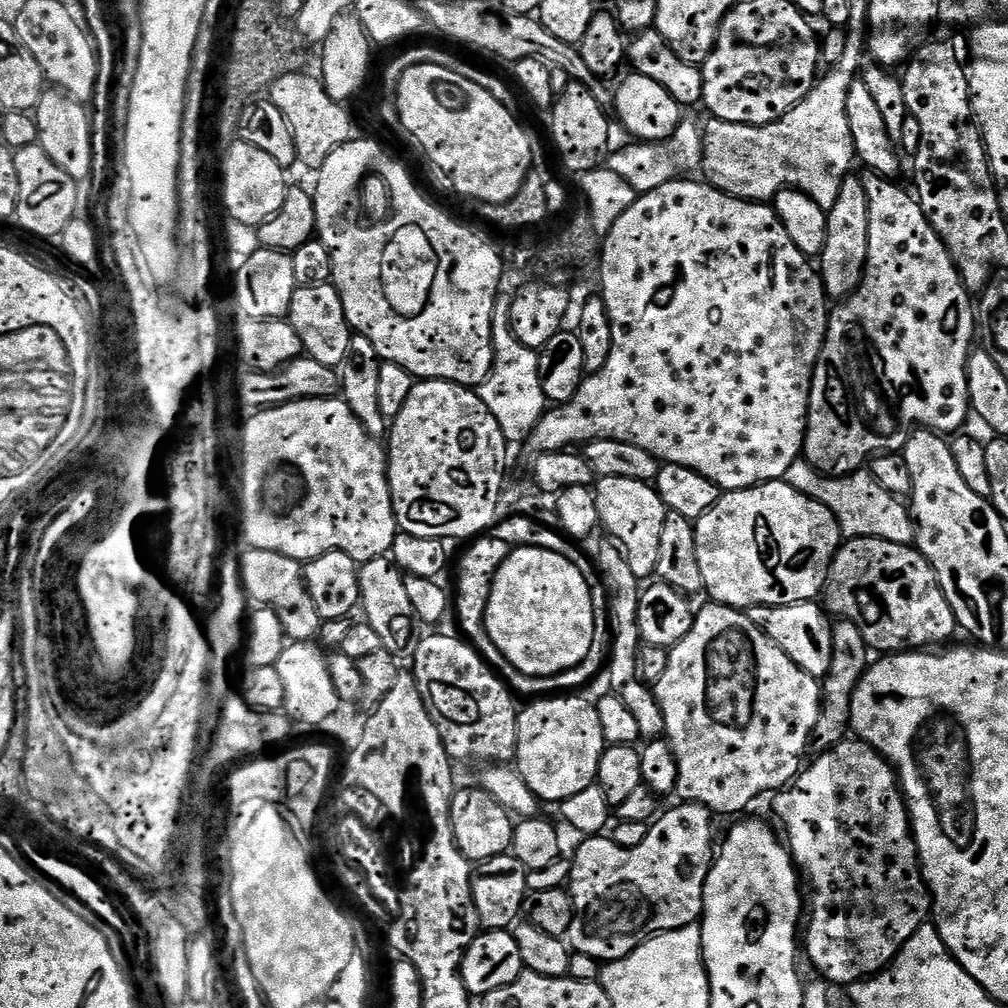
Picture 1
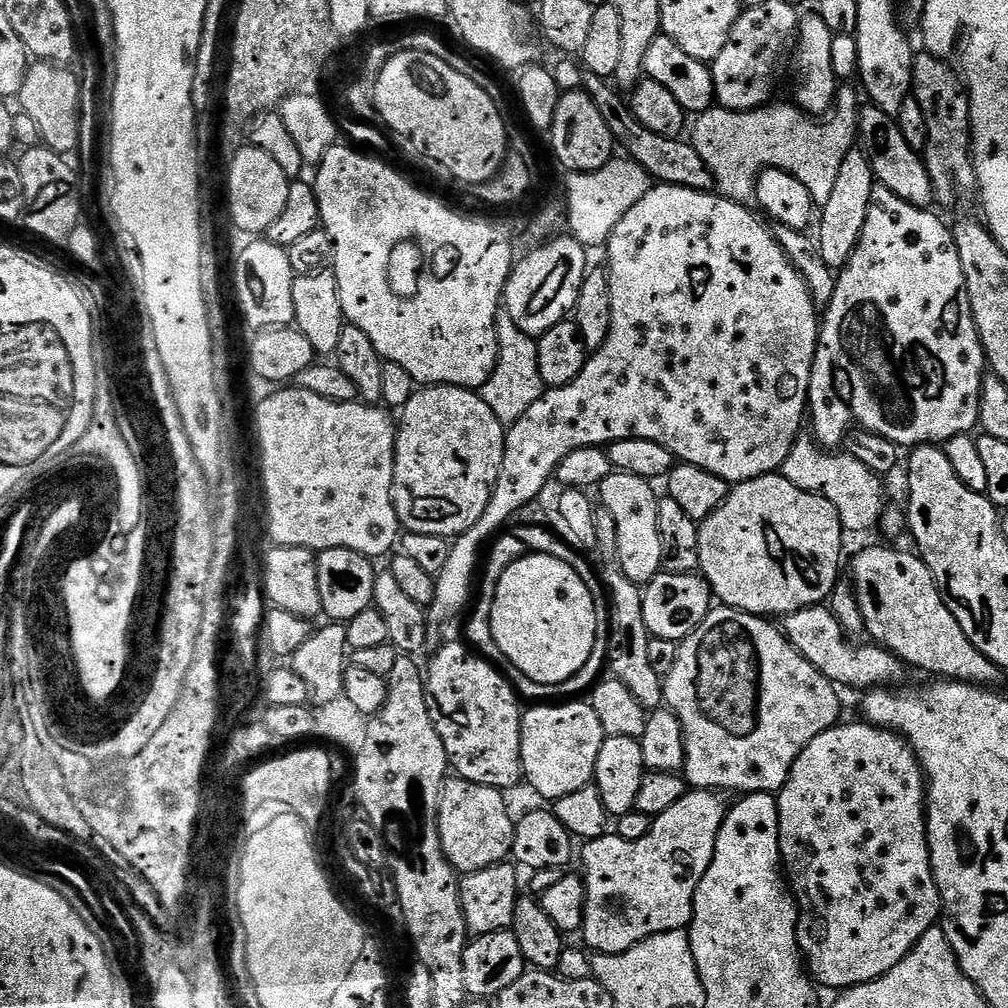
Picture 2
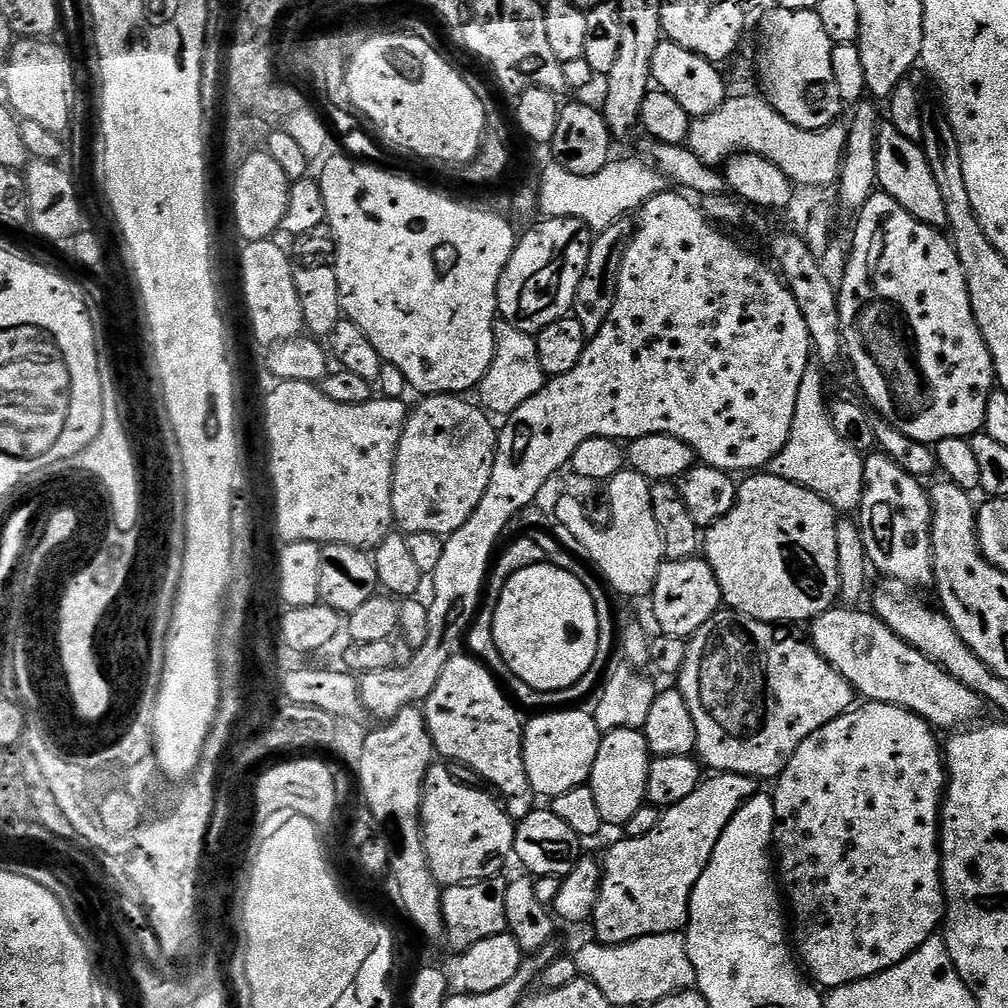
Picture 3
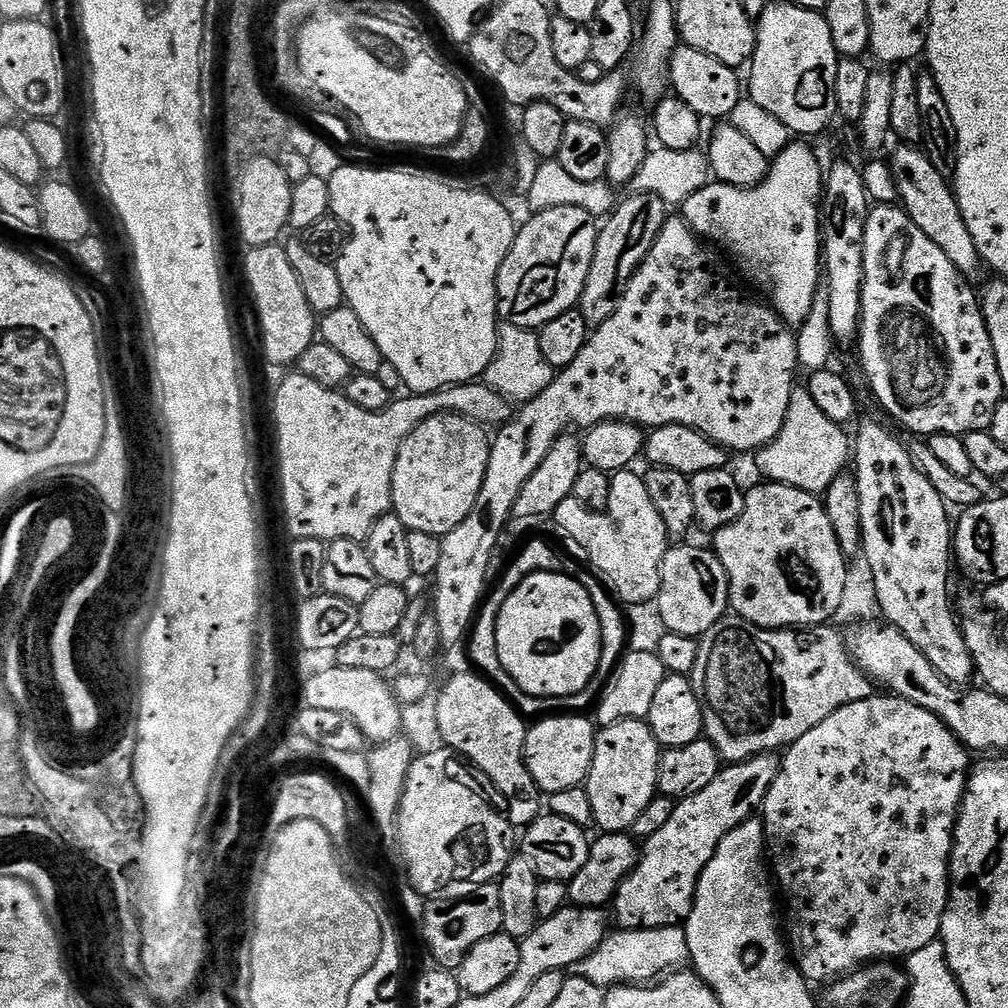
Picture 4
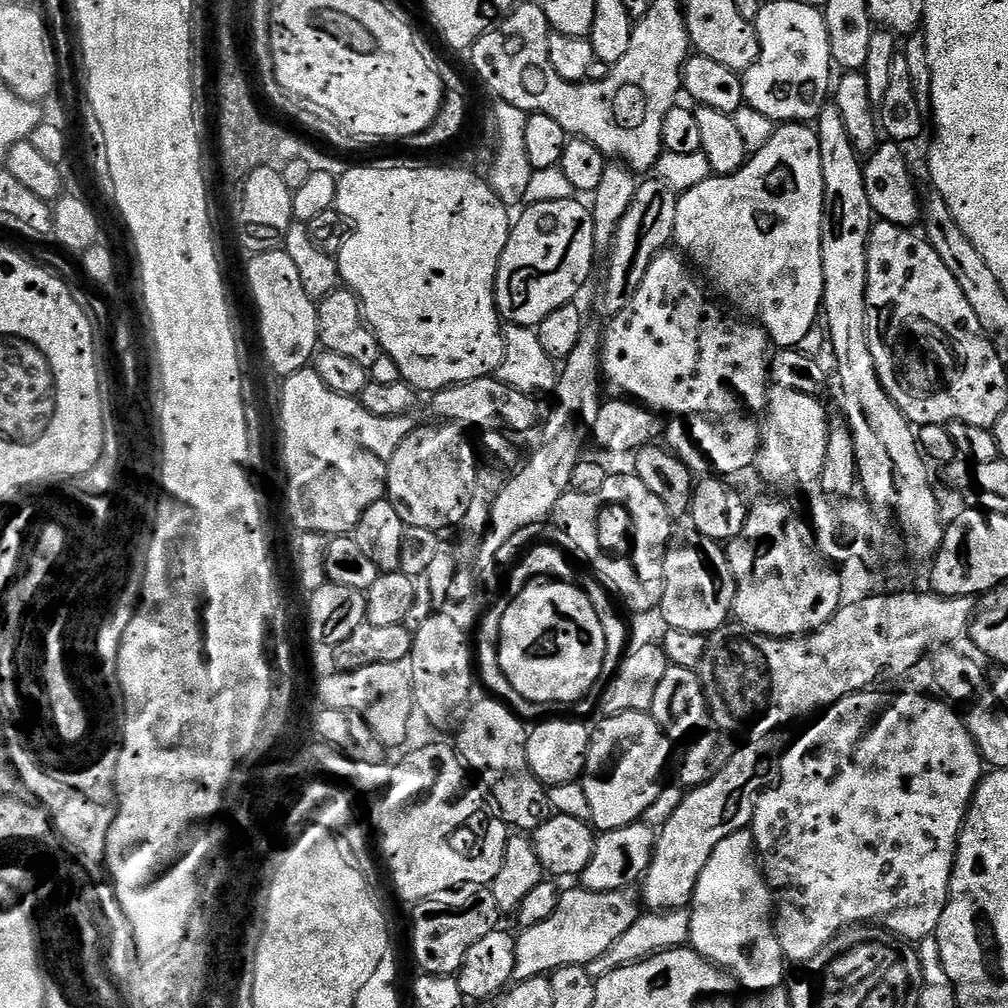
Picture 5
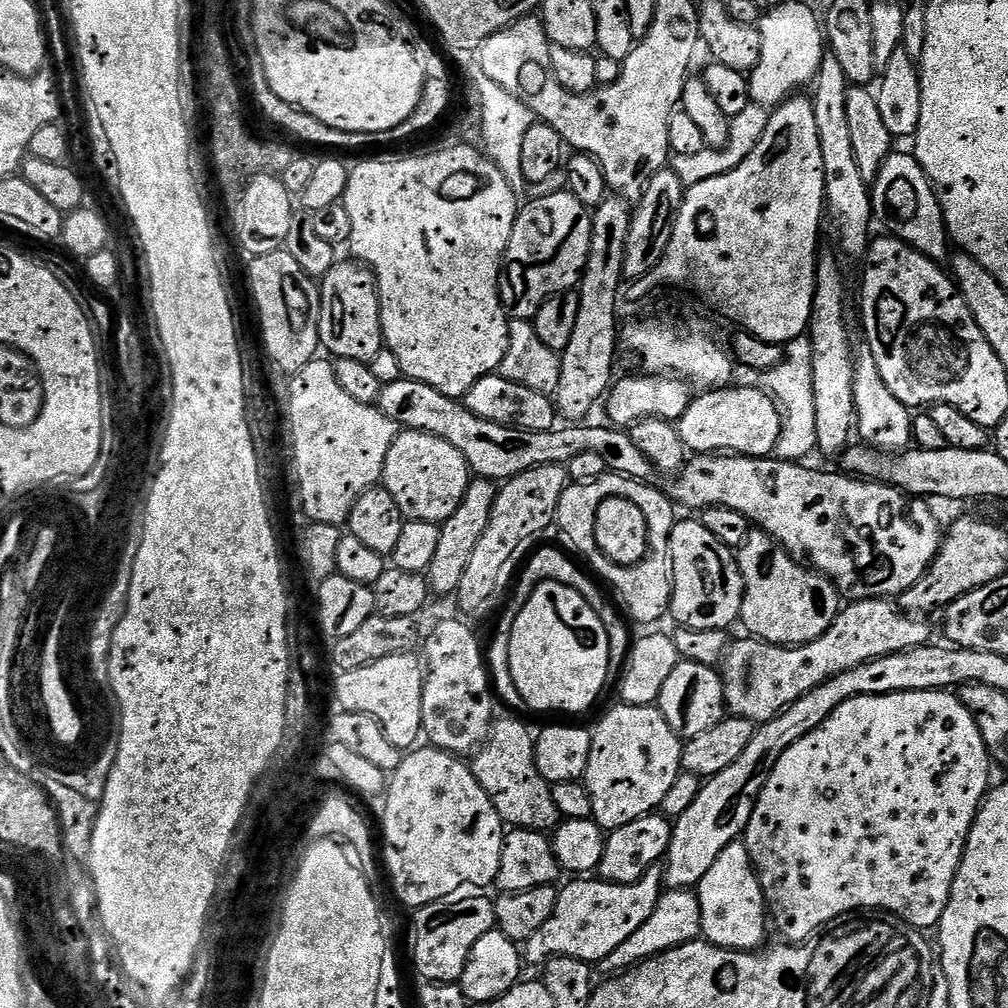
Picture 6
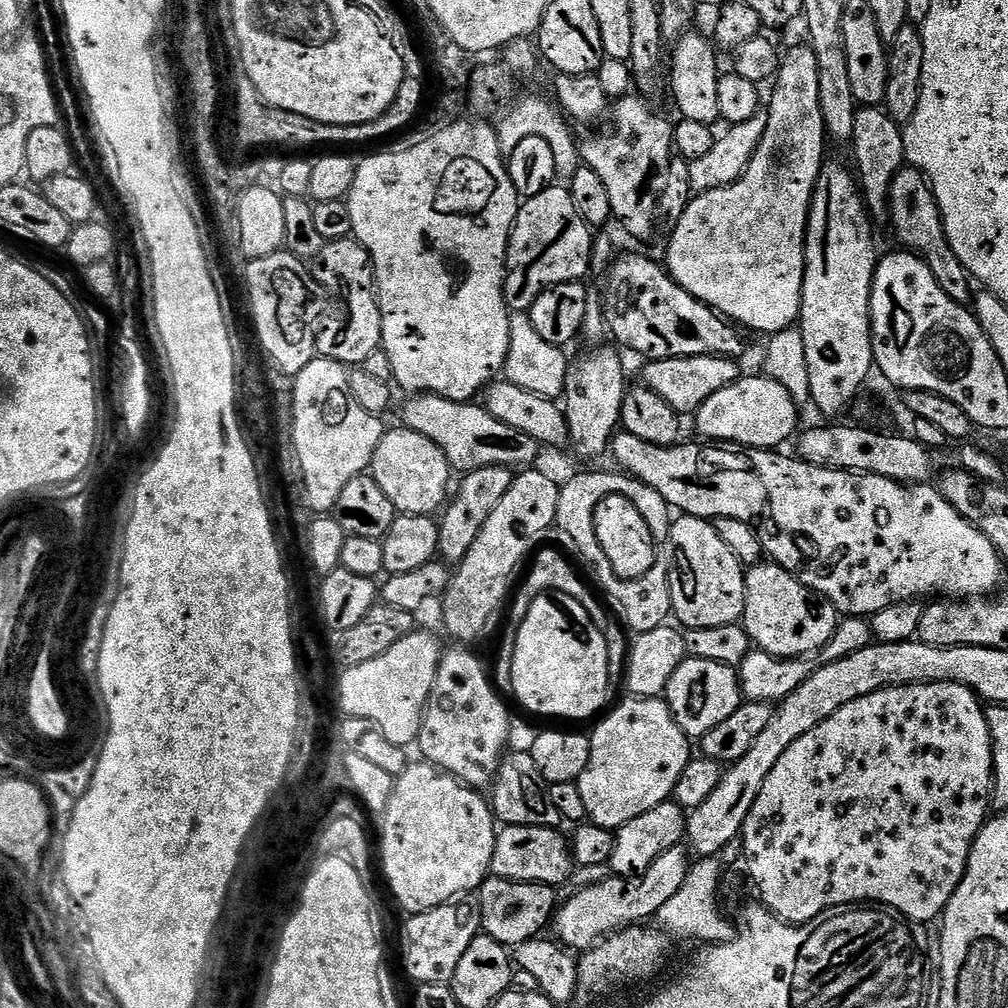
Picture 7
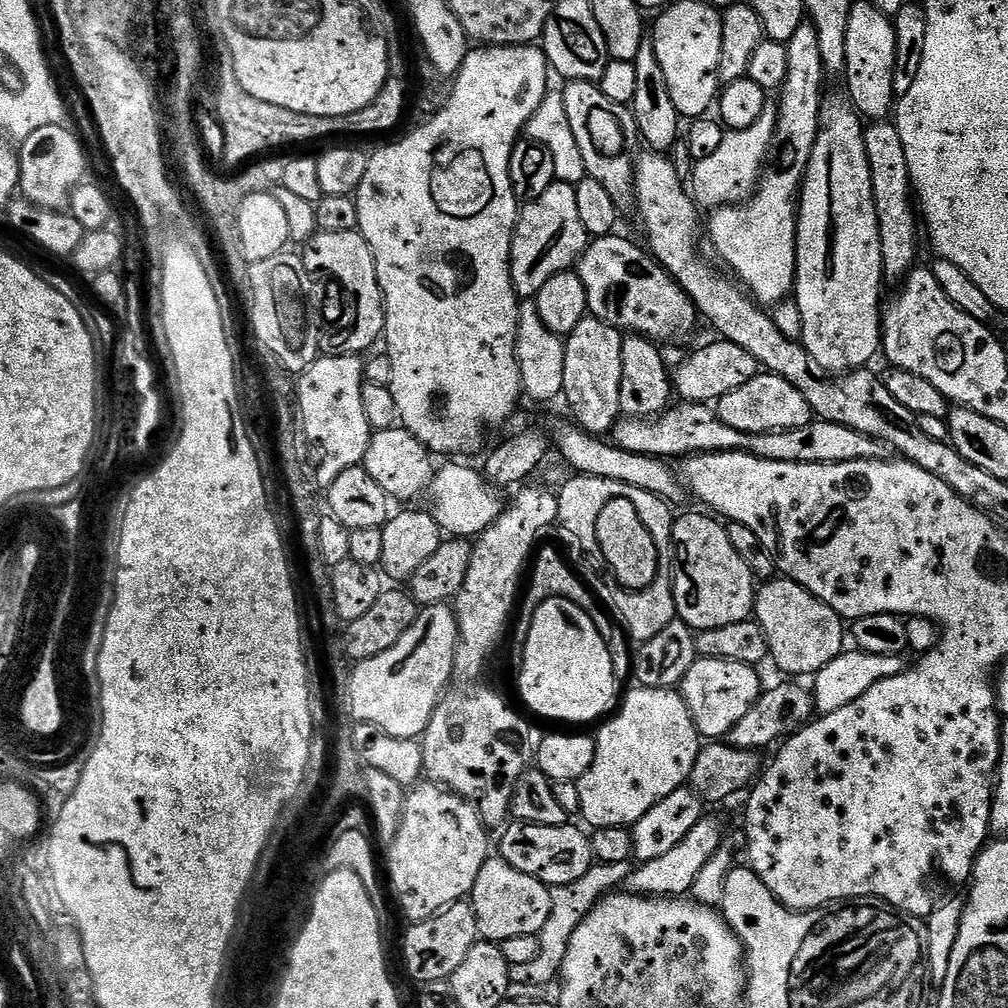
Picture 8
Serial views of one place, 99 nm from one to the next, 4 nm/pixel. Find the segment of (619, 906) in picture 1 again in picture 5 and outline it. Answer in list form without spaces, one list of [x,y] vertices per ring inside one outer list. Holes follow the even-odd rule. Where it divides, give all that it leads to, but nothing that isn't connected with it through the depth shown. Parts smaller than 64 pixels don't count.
[[[783,731],[771,732],[768,736],[741,743],[734,758],[726,762],[722,774],[691,789],[685,795],[682,806],[678,806],[678,810],[670,817],[670,822],[659,829],[654,858],[642,881],[642,900],[651,911],[675,912],[691,905],[698,878],[702,870],[706,870],[706,862],[710,862],[714,846],[718,846],[722,838],[730,838],[730,834],[743,832],[751,825],[756,798],[769,787],[774,769],[790,743],[789,737],[784,735]]]

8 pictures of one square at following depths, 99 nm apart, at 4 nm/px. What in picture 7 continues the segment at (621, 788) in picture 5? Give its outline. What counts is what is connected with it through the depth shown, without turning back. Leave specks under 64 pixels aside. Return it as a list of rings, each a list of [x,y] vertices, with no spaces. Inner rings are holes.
[[[624,698],[590,732],[590,762],[575,781],[586,805],[588,820],[609,830],[654,810],[675,793],[678,778],[690,759],[689,737],[678,726],[664,698]]]

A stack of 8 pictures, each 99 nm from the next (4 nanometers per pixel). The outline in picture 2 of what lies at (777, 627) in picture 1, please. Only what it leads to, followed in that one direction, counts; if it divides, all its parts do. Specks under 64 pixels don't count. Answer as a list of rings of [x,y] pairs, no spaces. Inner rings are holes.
[[[824,606],[815,608],[803,608],[797,612],[789,612],[782,620],[782,631],[787,636],[788,641],[799,650],[804,657],[810,661],[822,675],[831,680],[837,686],[849,684],[852,688],[864,688],[863,690],[880,690],[885,686],[892,686],[895,680],[900,680],[906,671],[905,665],[894,653],[888,652],[885,648],[877,646],[875,643],[867,642],[861,648],[855,648],[853,641],[845,636],[842,626],[834,618],[834,614]]]

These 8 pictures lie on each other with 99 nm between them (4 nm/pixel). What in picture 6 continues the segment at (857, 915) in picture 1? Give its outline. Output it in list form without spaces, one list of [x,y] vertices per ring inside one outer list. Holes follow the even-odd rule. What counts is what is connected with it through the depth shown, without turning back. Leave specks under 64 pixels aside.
[[[955,691],[891,692],[890,694],[882,694],[881,696],[855,696],[854,698],[850,698],[850,702],[842,702],[842,706],[838,706],[838,710],[834,710],[834,714],[830,714],[830,718],[826,718],[822,722],[822,726],[810,730],[810,734],[806,734],[806,738],[798,738],[798,742],[794,742],[794,746],[790,746],[790,750],[786,750],[786,754],[782,754],[782,758],[778,758],[774,770],[769,774],[768,780],[764,784],[764,789],[760,792],[760,797],[756,799],[756,805],[750,814],[750,822],[744,828],[742,843],[746,846],[746,850],[752,859],[752,865],[754,866],[756,877],[760,883],[760,889],[764,892],[764,902],[767,911],[774,921],[774,928],[776,924],[777,930],[784,935],[781,937],[783,937],[787,943],[803,944],[804,941],[813,939],[817,933],[827,928],[833,920],[841,919],[849,914],[859,913],[861,910],[879,910],[900,917],[901,920],[905,920],[908,924],[912,925],[913,928],[921,930],[929,930],[928,928],[935,929],[937,925],[939,925],[942,914],[948,905],[948,899],[954,886],[954,878],[958,874],[960,863],[964,857],[964,847],[968,841],[972,823],[976,821],[976,816],[980,813],[980,806],[984,802],[984,797],[987,796],[990,791],[988,775],[991,774],[992,767],[994,767],[994,764],[988,755],[986,742],[982,738],[982,734],[970,714],[970,710],[966,710],[966,706],[961,702],[959,695],[957,695]]]

